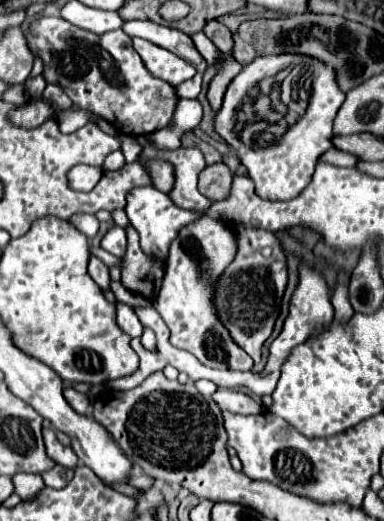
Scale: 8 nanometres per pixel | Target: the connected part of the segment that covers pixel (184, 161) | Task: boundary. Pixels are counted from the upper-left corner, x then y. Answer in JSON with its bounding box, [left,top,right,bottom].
[141,146,211,210]

